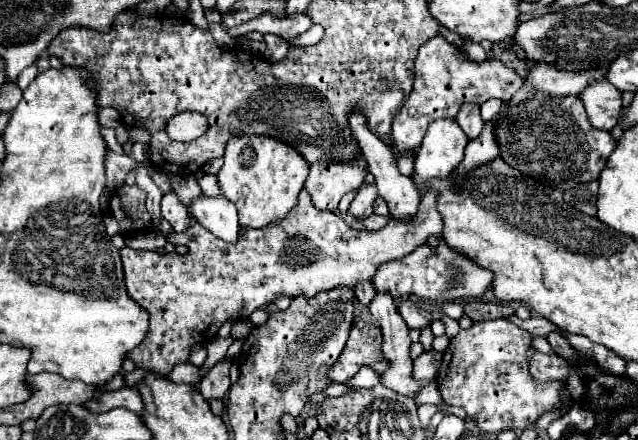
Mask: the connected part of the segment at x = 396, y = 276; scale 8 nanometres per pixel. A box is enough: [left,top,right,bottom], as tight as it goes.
[373,240,493,304]

